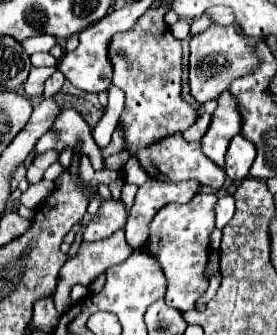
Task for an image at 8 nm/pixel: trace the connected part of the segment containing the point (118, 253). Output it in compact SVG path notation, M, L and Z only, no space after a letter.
M124 229L113 233L109 238L97 242L81 242L79 252L67 260L61 268L57 280L57 292L53 296L55 308L59 314L69 310L69 290L73 284L87 286L95 276L105 272L109 266L121 264L133 253L126 242Z

